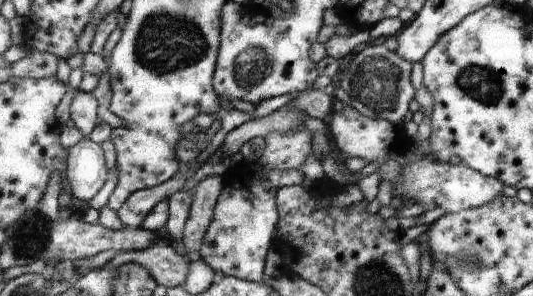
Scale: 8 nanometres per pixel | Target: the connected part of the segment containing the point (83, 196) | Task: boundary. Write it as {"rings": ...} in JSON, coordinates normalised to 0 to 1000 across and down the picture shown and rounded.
{"rings":[[[165,459],[128,510],[131,534],[124,541],[124,595],[133,628],[131,649],[148,689],[159,689],[186,655],[203,605],[195,514]]]}

